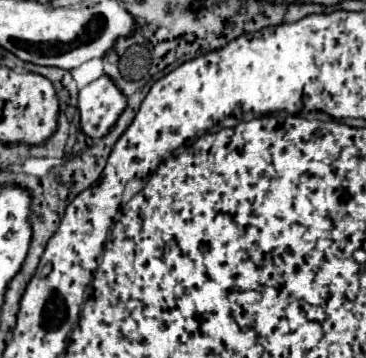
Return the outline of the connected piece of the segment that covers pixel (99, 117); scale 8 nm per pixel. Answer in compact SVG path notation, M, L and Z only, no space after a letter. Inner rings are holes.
M102 74L98 80L80 90L78 110L82 132L94 140L106 136L114 128L126 106L128 98L124 96L124 92L108 74Z

